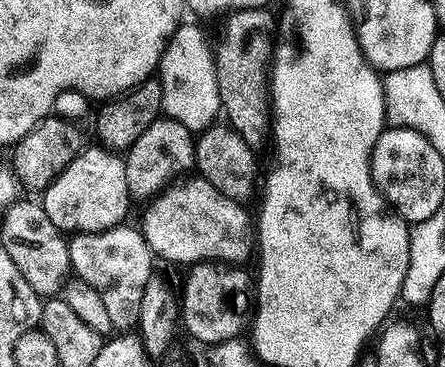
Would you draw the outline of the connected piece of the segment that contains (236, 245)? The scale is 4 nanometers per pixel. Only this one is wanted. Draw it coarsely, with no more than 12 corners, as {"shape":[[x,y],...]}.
{"shape":[[207,180],[148,203],[139,223],[154,257],[244,265],[249,208]]}

